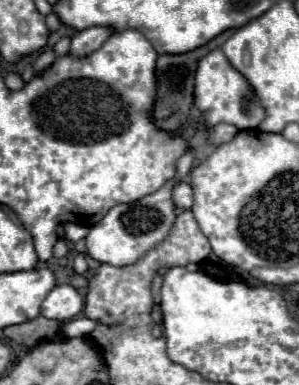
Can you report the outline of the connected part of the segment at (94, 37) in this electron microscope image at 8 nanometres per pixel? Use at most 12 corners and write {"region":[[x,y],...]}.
{"region":[[112,26],[80,30],[72,38],[70,54],[86,56],[112,34]]}

